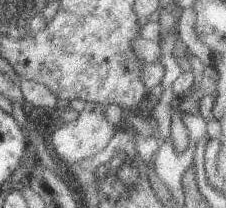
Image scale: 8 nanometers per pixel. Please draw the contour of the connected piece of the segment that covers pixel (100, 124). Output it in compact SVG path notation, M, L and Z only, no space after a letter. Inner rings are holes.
M86 102L72 122L51 133L51 144L63 161L73 165L99 153L111 141L116 129L105 117L102 106Z

